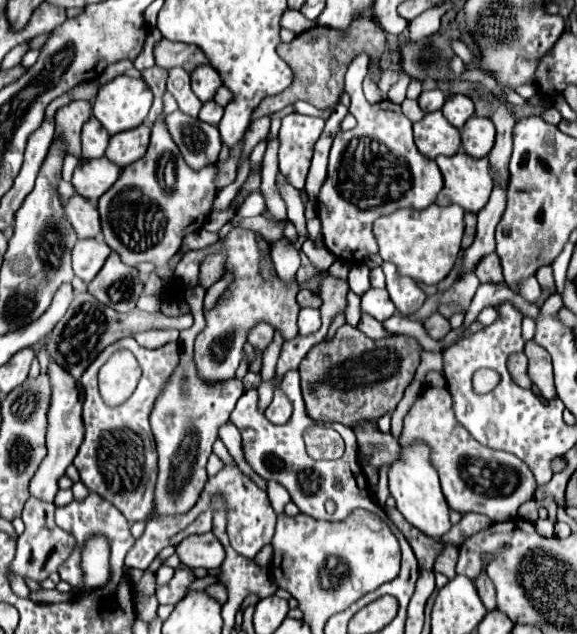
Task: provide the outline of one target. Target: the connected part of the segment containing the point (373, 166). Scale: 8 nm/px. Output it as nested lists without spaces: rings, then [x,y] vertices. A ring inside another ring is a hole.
[[[365,54],[357,56],[345,76],[345,92],[351,98],[351,114],[357,118],[357,126],[349,132],[339,132],[333,140],[331,146],[331,154],[329,154],[329,172],[327,172],[327,180],[321,186],[319,192],[319,210],[317,216],[321,220],[323,226],[323,236],[325,240],[333,240],[333,244],[337,246],[327,246],[339,260],[357,264],[361,260],[365,260],[365,256],[377,254],[377,242],[373,238],[371,232],[371,224],[373,220],[377,220],[383,214],[395,212],[399,208],[413,208],[413,210],[423,210],[427,206],[431,206],[437,198],[437,194],[443,188],[443,176],[441,170],[437,168],[435,160],[429,160],[425,156],[421,156],[421,152],[417,150],[415,142],[413,142],[413,130],[411,130],[411,122],[405,118],[405,114],[401,112],[401,106],[383,100],[379,104],[369,104],[363,96],[362,83],[368,72],[369,60]]]

